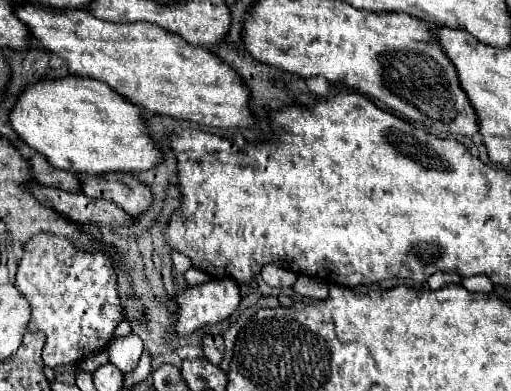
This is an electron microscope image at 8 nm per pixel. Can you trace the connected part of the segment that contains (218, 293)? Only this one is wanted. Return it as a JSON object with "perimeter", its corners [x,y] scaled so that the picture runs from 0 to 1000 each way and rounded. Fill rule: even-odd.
{"perimeter":[[[429,711],[429,716],[389,726],[389,731],[370,731],[362,747],[342,757],[342,783],[346,783],[342,849],[346,849],[346,859],[362,864],[401,834],[421,834],[421,829],[436,824],[464,793],[468,772],[472,772],[472,752],[468,752],[464,721],[456,721],[456,711]]]}

